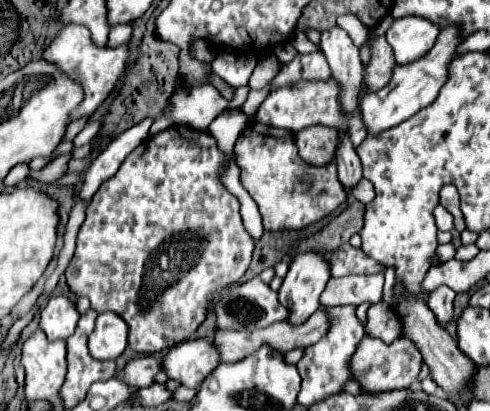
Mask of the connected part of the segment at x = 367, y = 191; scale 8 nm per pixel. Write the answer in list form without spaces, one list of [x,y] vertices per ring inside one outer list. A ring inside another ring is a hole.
[[[361,180],[357,184],[357,188],[353,190],[353,198],[363,202],[363,204],[369,204],[375,198],[374,187],[369,184],[369,180]]]

